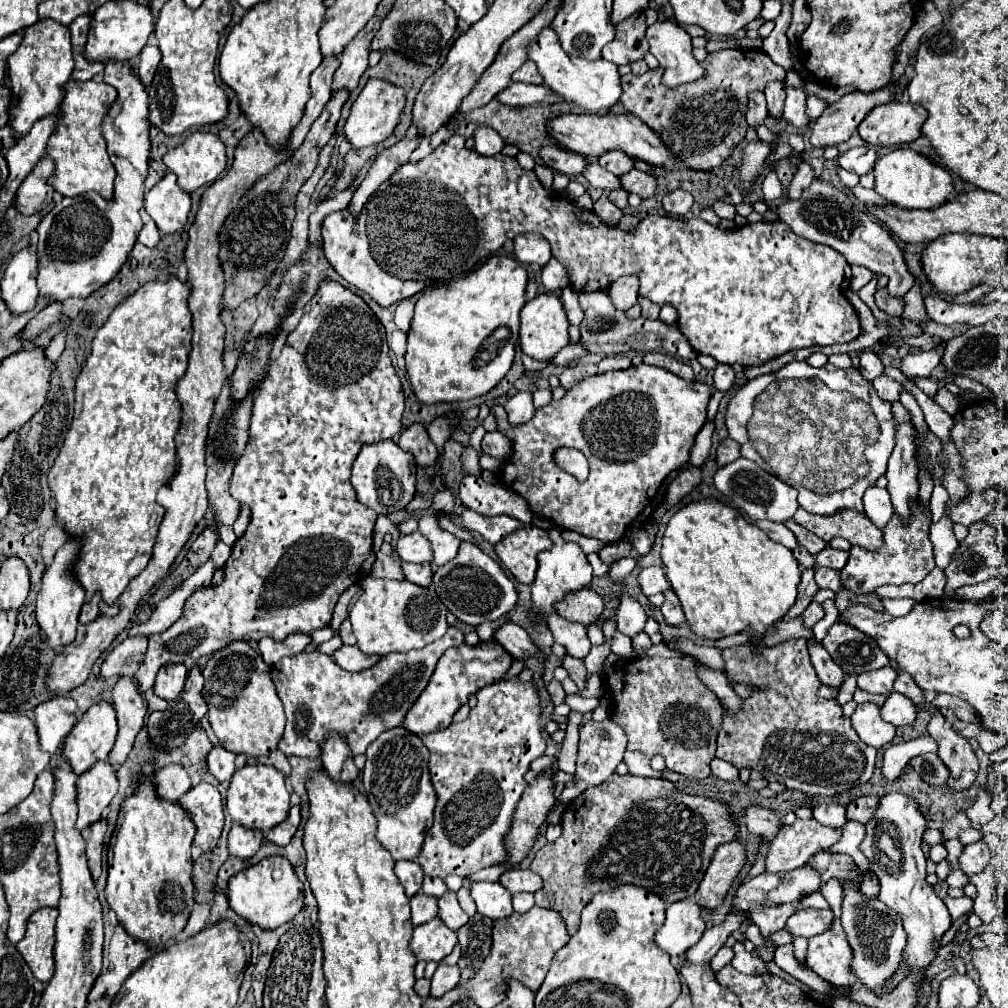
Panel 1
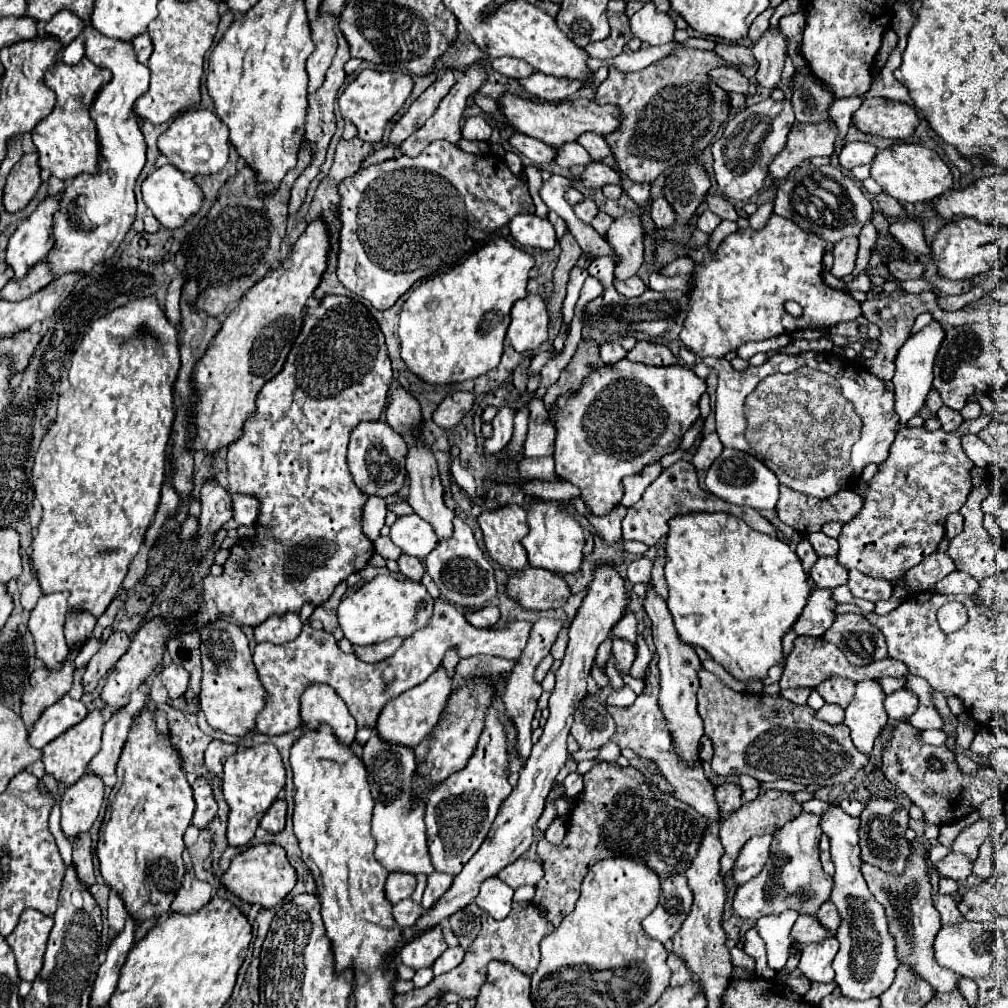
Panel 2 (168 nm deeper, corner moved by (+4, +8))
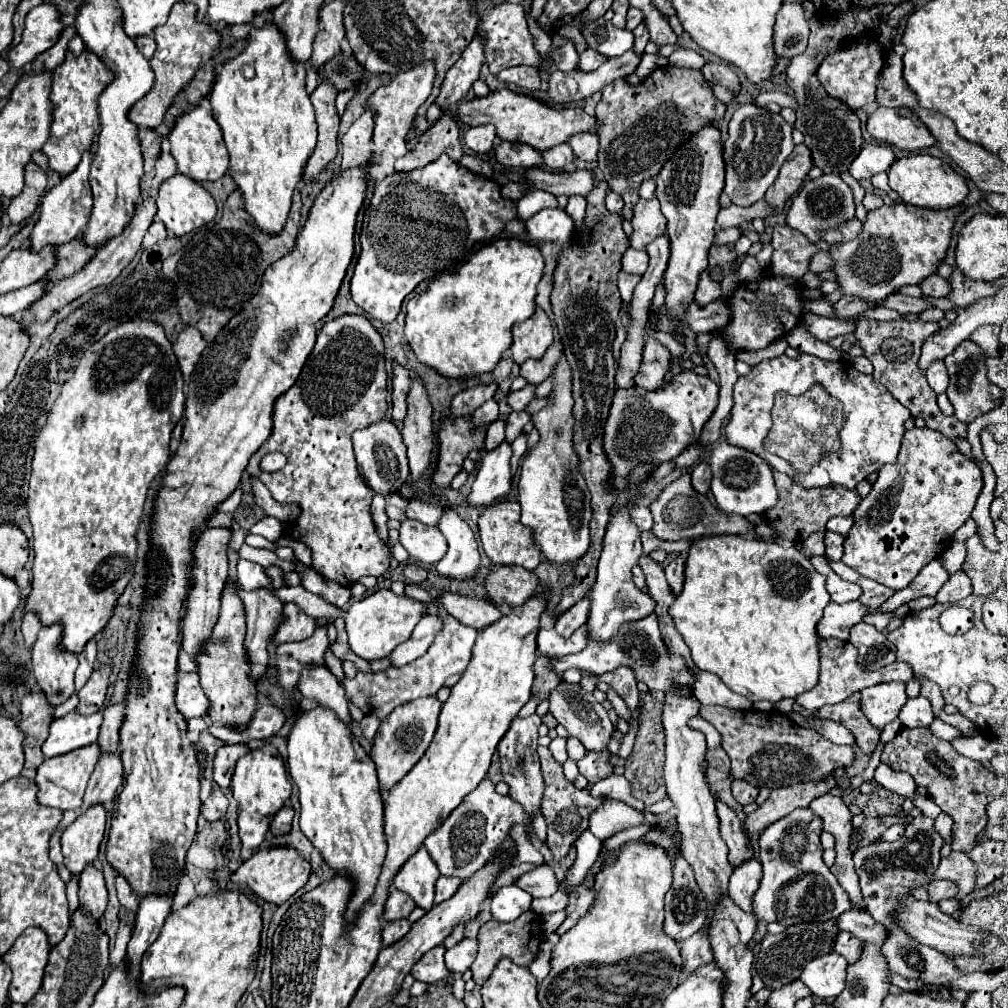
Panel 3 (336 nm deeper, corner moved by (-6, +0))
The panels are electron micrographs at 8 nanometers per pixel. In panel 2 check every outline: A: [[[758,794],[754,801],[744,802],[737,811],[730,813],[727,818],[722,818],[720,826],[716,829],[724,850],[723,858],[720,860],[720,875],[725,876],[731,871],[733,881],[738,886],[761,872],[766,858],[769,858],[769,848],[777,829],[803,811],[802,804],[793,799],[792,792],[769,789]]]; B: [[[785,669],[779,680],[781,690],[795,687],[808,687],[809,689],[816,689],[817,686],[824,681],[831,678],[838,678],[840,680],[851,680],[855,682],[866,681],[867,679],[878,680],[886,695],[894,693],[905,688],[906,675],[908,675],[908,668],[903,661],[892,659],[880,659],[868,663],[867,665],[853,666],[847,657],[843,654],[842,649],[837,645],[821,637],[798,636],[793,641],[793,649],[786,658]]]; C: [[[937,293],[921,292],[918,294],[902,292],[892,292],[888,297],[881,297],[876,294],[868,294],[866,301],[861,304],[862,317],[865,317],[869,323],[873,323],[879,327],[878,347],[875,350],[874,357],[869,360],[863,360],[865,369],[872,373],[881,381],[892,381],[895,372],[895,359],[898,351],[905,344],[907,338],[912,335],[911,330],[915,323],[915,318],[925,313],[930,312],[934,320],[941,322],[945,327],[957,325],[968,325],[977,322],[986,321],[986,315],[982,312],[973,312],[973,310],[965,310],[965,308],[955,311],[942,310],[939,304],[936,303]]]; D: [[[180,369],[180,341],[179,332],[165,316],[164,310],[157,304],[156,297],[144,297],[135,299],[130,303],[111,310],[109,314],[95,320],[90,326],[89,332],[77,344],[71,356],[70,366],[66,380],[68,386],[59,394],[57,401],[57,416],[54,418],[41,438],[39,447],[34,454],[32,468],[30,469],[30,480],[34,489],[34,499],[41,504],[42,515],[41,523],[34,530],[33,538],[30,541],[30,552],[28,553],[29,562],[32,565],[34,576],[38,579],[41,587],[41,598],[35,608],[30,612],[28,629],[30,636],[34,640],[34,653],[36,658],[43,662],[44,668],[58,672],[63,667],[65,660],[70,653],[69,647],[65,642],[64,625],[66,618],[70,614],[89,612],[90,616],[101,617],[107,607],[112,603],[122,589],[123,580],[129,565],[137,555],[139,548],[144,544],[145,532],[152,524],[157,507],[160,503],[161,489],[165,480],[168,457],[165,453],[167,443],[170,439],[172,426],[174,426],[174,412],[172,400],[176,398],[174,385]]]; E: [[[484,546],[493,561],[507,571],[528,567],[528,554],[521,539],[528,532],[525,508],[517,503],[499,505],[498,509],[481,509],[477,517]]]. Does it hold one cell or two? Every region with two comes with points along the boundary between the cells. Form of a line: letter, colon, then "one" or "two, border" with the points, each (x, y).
A: two, border (774, 835), (770, 833), (753, 836), (740, 849), (730, 870)
B: two, border (905, 676), (882, 676), (878, 680)
C: one
D: two, border (42, 594), (64, 590), (68, 594), (67, 610), (70, 613)
E: one

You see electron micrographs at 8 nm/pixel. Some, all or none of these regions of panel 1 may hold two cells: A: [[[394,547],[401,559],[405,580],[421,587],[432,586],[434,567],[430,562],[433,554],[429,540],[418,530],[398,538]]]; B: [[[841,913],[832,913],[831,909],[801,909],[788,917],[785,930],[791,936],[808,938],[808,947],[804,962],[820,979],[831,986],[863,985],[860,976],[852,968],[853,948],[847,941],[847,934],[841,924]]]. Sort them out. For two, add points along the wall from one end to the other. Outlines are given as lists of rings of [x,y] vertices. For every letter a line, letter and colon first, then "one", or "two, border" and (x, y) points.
A: two, border (402, 562), (416, 562), (429, 562)
B: two, border (833, 913), (830, 925), (824, 931), (808, 938)

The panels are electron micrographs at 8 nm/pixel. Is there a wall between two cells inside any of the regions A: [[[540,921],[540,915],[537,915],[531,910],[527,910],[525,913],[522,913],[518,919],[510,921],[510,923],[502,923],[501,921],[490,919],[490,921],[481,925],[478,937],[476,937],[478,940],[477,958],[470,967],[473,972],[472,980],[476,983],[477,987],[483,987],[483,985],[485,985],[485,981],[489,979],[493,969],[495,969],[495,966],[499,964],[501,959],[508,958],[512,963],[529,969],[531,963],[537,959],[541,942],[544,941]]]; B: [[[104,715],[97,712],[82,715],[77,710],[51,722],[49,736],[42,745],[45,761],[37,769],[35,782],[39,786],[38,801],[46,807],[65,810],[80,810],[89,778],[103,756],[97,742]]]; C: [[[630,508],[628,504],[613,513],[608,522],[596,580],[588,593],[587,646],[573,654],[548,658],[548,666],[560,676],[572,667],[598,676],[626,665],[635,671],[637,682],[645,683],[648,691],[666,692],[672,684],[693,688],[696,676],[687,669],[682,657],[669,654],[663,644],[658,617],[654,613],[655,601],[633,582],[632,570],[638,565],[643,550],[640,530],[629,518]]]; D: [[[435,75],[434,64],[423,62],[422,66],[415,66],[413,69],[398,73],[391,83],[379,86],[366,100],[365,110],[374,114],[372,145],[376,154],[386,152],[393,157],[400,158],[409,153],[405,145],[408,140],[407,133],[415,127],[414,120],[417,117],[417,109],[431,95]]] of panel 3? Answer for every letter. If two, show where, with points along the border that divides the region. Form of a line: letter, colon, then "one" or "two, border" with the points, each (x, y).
A: one
B: two, border (95, 743), (85, 744), (72, 751), (46, 758)
C: two, border (653, 612), (639, 620), (626, 622), (617, 633), (605, 641), (590, 640), (588, 642)
D: one

